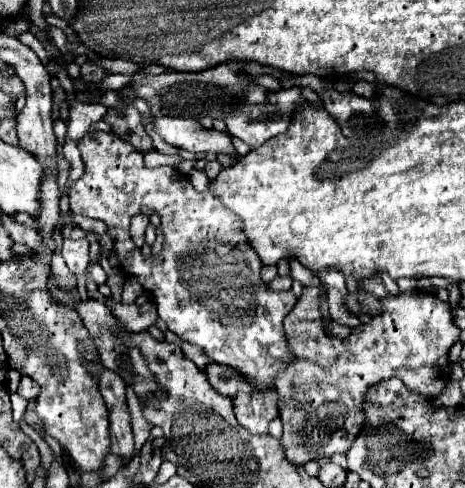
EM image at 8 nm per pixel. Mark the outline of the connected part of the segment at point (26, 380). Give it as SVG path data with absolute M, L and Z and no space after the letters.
M22 375L20 384L18 386L18 394L20 394L22 398L28 398L28 400L32 400L32 398L36 398L36 396L40 394L40 387L28 376Z

